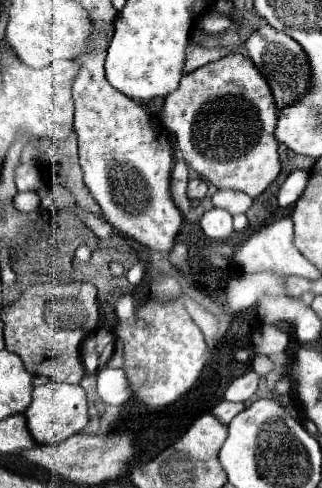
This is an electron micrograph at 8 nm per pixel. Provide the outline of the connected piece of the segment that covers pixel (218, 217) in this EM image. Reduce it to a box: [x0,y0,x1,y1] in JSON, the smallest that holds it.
[200,209,234,241]

